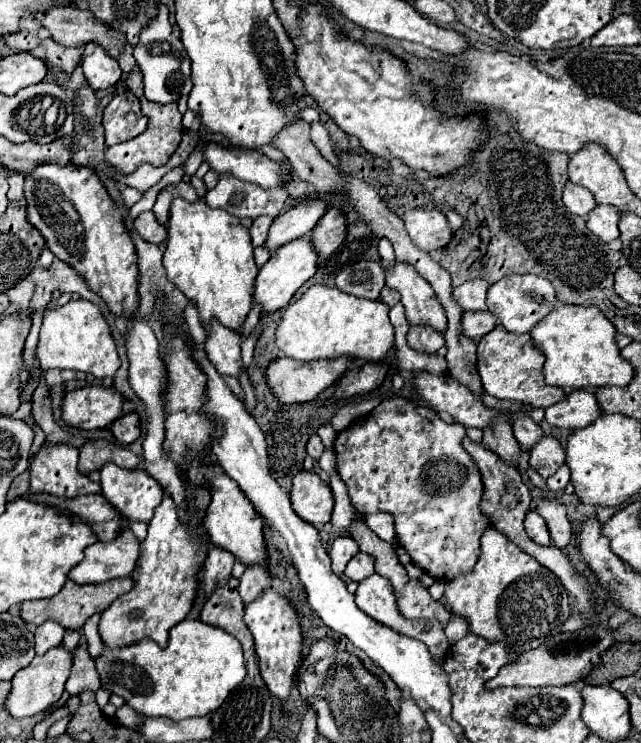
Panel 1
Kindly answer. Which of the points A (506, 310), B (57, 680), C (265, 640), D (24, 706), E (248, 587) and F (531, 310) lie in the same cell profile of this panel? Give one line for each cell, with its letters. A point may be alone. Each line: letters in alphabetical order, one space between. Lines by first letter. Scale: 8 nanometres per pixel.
A F
B D
C
E

